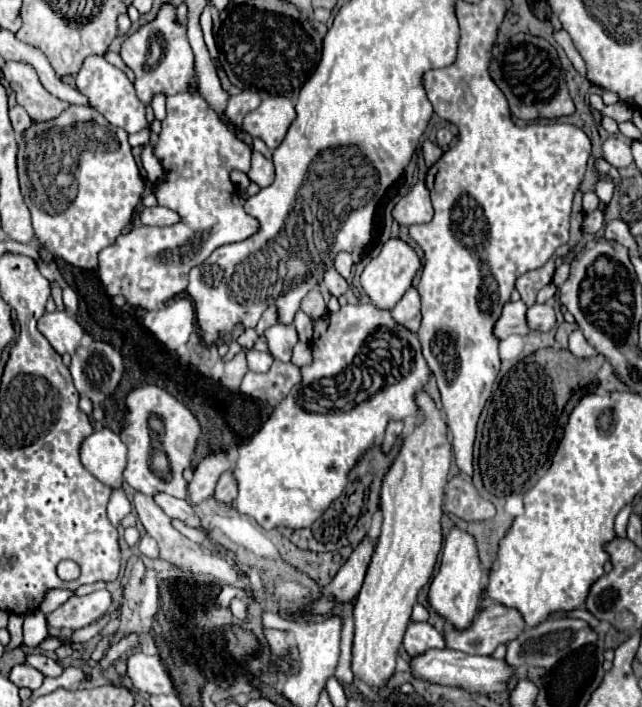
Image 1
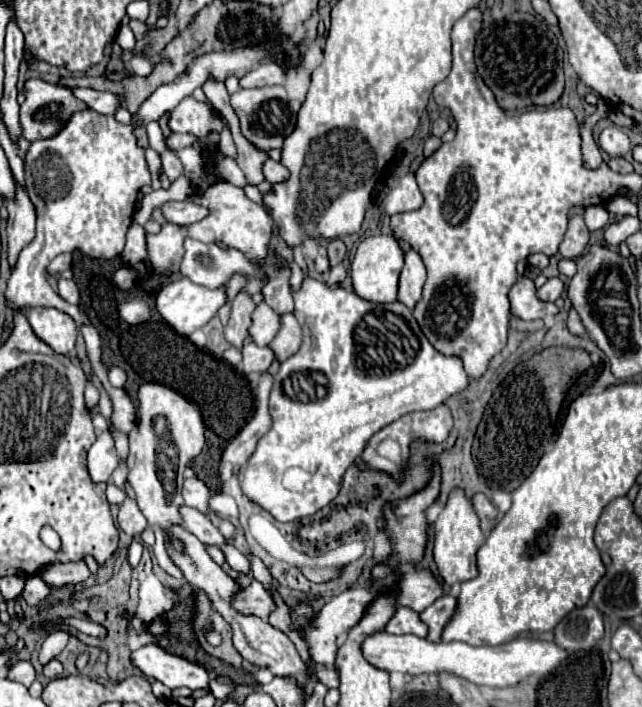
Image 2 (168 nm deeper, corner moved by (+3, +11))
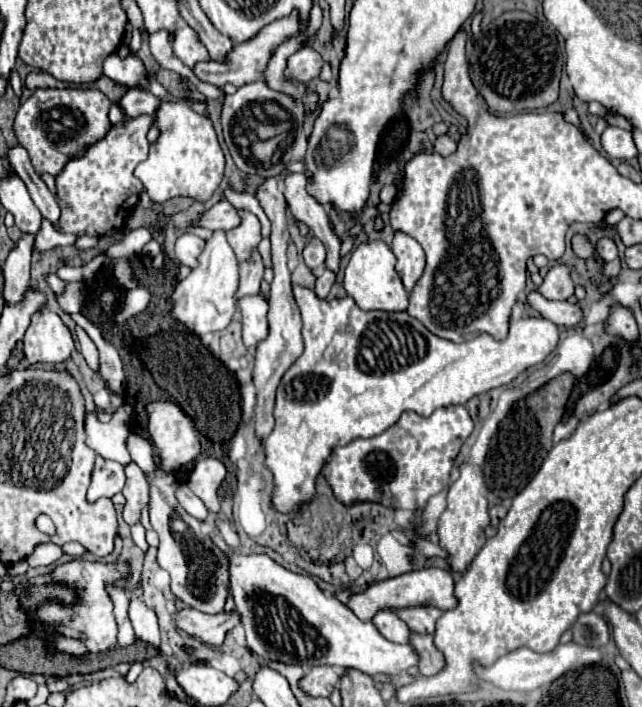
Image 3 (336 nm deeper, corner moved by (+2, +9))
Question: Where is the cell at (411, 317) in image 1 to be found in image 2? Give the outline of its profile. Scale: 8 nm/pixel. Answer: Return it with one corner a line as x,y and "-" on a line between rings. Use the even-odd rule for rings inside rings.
412,250
406,254
406,264
400,274
398,302
406,304
410,310
414,310
414,306
420,302
424,282
426,282
426,268
424,268
420,256

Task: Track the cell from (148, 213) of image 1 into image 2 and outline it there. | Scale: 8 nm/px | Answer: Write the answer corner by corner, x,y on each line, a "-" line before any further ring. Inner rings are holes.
166,202
160,206
160,210
172,224
192,224
206,216
206,208
194,202

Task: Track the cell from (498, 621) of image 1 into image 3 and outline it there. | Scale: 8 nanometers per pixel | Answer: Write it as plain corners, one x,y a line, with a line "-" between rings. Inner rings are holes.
419,606
419,608
393,608
393,612
407,622
411,630
417,630
419,634
431,634
435,632
435,622
441,616
441,610
431,606

